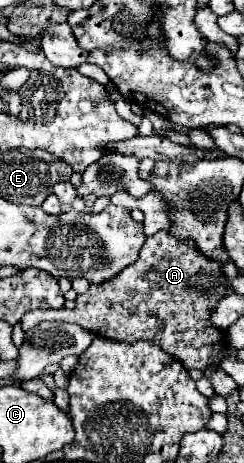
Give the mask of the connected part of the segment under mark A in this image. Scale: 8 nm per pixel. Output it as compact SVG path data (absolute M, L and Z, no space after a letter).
M160 230L146 238L136 262L104 284L90 284L88 292L76 298L76 308L32 310L20 322L22 330L32 330L44 320L60 320L118 342L154 340L164 352L176 356L186 370L204 370L220 362L220 354L228 344L224 332L208 322L212 308L226 294L226 288L228 280L218 262L204 258L196 252L194 244L182 244L170 232Z

